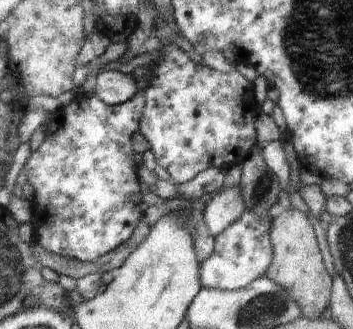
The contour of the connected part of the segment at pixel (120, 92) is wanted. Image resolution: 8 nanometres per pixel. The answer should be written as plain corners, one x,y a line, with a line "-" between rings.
104,69
98,74
96,81
95,95
103,103
110,106
129,102
138,93
132,75
127,75
120,71

